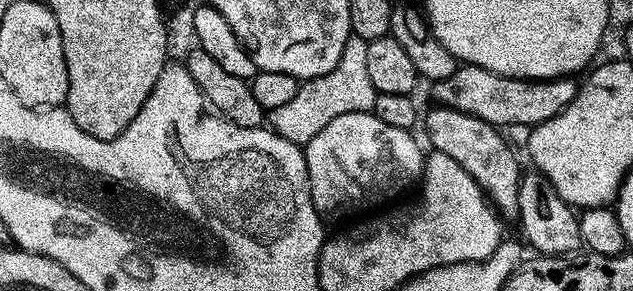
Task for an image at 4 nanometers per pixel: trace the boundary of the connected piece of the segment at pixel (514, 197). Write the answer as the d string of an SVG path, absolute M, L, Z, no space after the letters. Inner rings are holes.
M436 105L429 115L427 112L423 116L422 127L428 130L428 139L436 146L433 148L439 154L458 161L458 165L462 165L462 169L466 169L466 173L476 179L477 185L484 190L484 194L505 220L515 220L519 216L522 170L515 153L508 148L507 141L500 136L503 134L497 128L443 105Z

